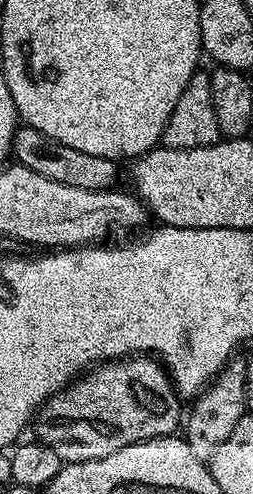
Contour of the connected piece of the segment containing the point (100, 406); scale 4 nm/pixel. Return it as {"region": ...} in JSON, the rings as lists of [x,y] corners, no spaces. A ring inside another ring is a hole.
{"region":[[[136,355],[126,359],[116,359],[108,361],[104,364],[94,366],[90,371],[84,372],[82,376],[71,382],[66,389],[55,394],[47,400],[46,405],[41,410],[41,417],[44,417],[47,422],[39,429],[38,440],[46,445],[51,445],[55,449],[57,455],[63,463],[83,460],[101,459],[103,456],[111,455],[115,451],[121,450],[123,447],[129,447],[130,444],[137,444],[139,441],[153,440],[155,437],[170,437],[176,432],[175,429],[180,428],[181,413],[179,417],[179,404],[181,398],[175,392],[175,384],[171,381],[171,375],[163,368],[158,360],[152,359],[147,355]]]}

